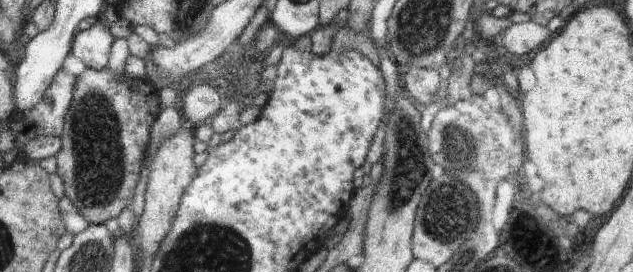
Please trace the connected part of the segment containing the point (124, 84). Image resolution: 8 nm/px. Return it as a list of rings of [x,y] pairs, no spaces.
[[[87,68],[76,77],[73,99],[60,137],[62,146],[56,154],[56,173],[63,180],[65,196],[88,223],[104,224],[131,206],[150,143],[151,129],[160,111],[157,89],[141,78],[129,78],[124,73],[117,77],[109,68]]]

